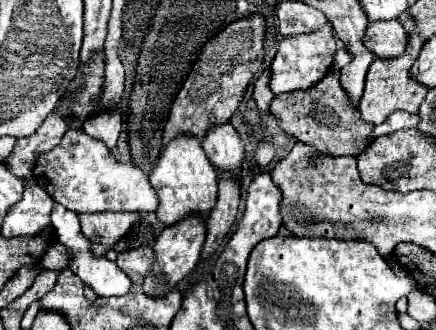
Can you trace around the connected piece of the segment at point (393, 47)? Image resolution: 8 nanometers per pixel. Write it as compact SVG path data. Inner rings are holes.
M397 20L373 22L367 26L363 46L377 58L397 58L407 48L407 34Z

